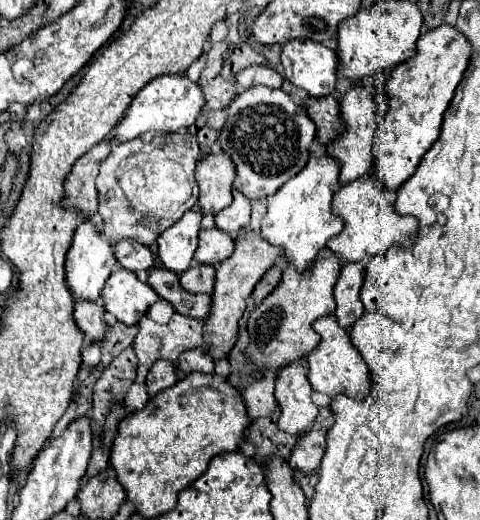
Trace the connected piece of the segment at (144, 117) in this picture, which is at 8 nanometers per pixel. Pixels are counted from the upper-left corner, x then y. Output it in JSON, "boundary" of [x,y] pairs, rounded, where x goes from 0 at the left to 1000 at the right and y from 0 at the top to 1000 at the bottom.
{"boundary":[[[381,142],[331,146],[331,150],[315,154],[302,169],[294,169],[290,181],[277,188],[269,208],[260,212],[260,223],[235,246],[231,269],[235,269],[235,277],[256,277],[302,254],[356,258],[356,254],[390,250],[410,231],[419,212],[423,212],[423,181],[419,181],[410,158],[390,154]]]}

